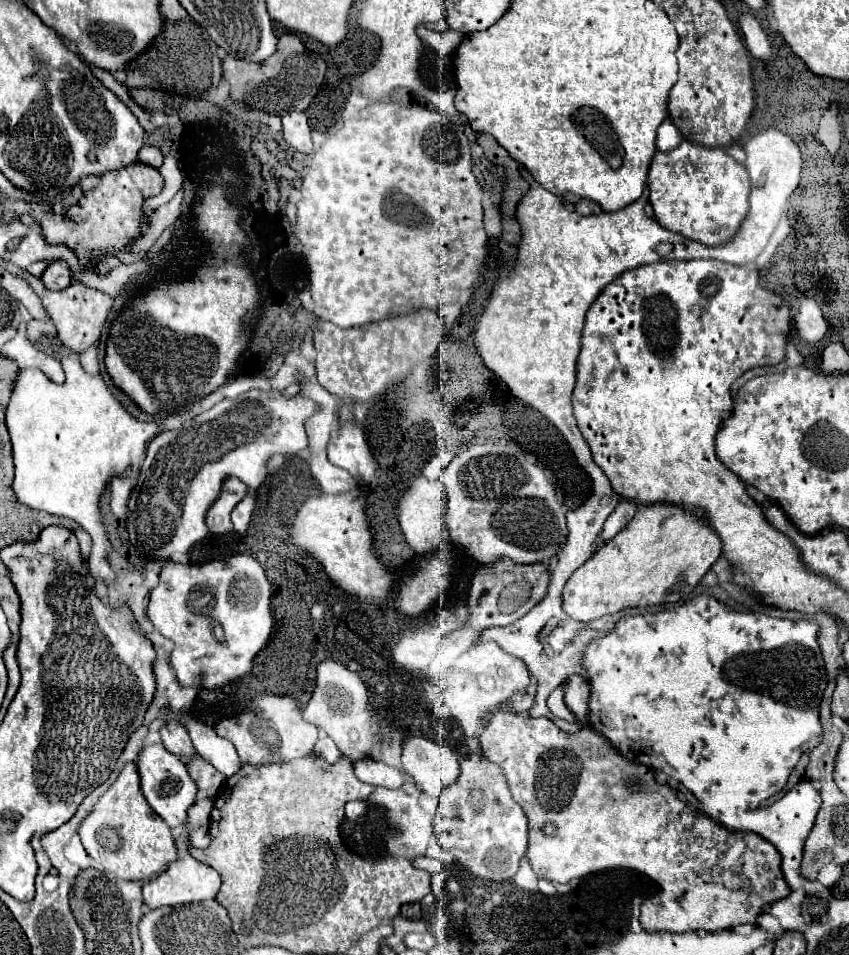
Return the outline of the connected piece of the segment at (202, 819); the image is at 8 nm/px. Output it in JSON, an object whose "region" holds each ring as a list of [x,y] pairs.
{"region":[[[205,797],[205,799],[197,799],[195,805],[191,805],[191,809],[188,810],[188,831],[195,826],[208,825],[210,822],[211,809],[213,809],[213,801],[211,801],[209,797]]]}

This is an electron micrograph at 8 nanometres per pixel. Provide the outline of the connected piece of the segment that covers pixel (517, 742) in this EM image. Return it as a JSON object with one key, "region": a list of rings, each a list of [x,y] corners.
{"region":[[[528,711],[497,713],[481,735],[481,751],[489,761],[503,767],[513,799],[529,819],[527,859],[533,871],[551,883],[569,883],[605,869],[621,873],[635,871],[641,879],[653,879],[659,891],[641,903],[639,921],[645,931],[687,933],[693,931],[693,921],[695,931],[699,927],[705,931],[723,931],[727,927],[755,923],[755,917],[765,909],[763,905],[771,905],[789,895],[789,887],[779,869],[779,851],[771,843],[755,833],[731,831],[691,809],[677,797],[677,789],[657,783],[651,767],[631,763],[619,755],[609,739],[591,731],[589,725],[567,735],[547,717],[533,719]]]}

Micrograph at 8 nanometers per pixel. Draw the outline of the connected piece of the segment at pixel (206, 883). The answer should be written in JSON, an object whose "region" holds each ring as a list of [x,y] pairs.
{"region":[[[186,831],[176,840],[178,850],[177,861],[175,863],[169,863],[167,869],[159,877],[149,879],[143,885],[143,901],[151,909],[157,909],[157,907],[163,907],[163,905],[201,903],[201,901],[207,901],[207,899],[215,899],[215,895],[217,895],[219,887],[221,887],[221,875],[215,869],[211,869],[211,867],[199,863],[197,859],[193,859],[193,855],[189,853],[189,844],[189,832]]]}

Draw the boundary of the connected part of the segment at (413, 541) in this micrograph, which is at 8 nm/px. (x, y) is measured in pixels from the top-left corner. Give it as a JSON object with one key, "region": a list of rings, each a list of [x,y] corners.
{"region":[[[415,477],[411,481],[411,487],[405,491],[405,495],[399,497],[397,505],[397,517],[401,523],[401,529],[405,533],[405,539],[409,547],[415,553],[429,553],[441,547],[441,543],[449,541],[449,531],[445,523],[445,489],[439,481],[431,483],[425,477]]]}

